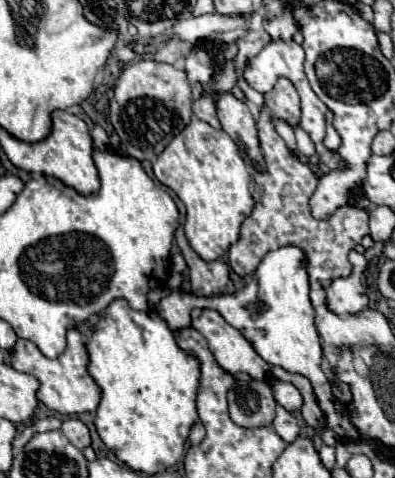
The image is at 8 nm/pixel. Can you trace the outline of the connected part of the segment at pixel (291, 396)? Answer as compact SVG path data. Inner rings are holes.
M278 381L272 387L272 393L274 393L276 403L282 405L286 411L300 411L302 409L302 395L300 395L300 391L292 383Z

